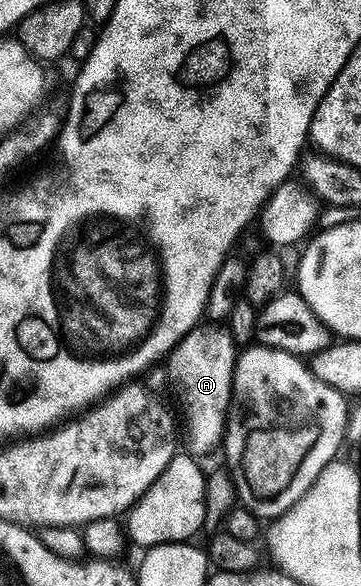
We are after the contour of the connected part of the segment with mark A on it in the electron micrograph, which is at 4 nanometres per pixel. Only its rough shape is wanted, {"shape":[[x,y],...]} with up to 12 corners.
{"shape":[[204,324],[167,358],[187,412],[186,451],[226,437],[239,353]]}

